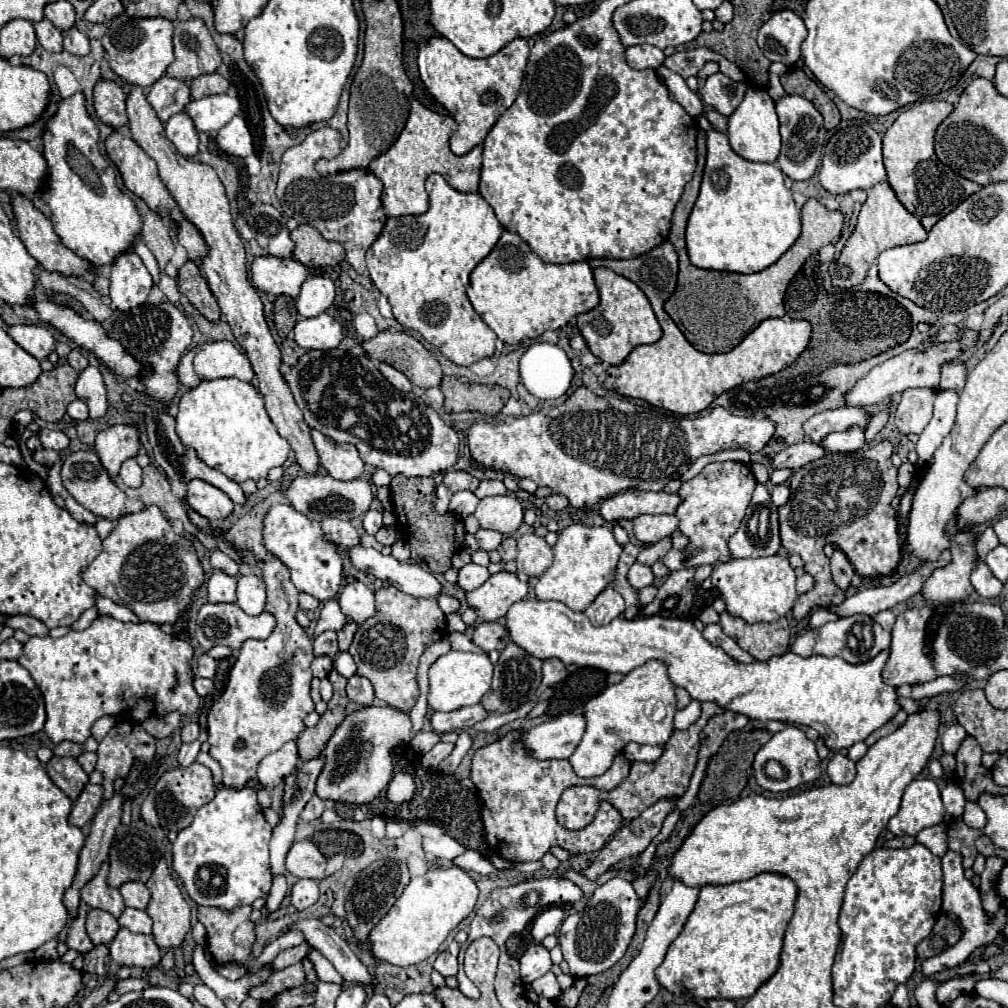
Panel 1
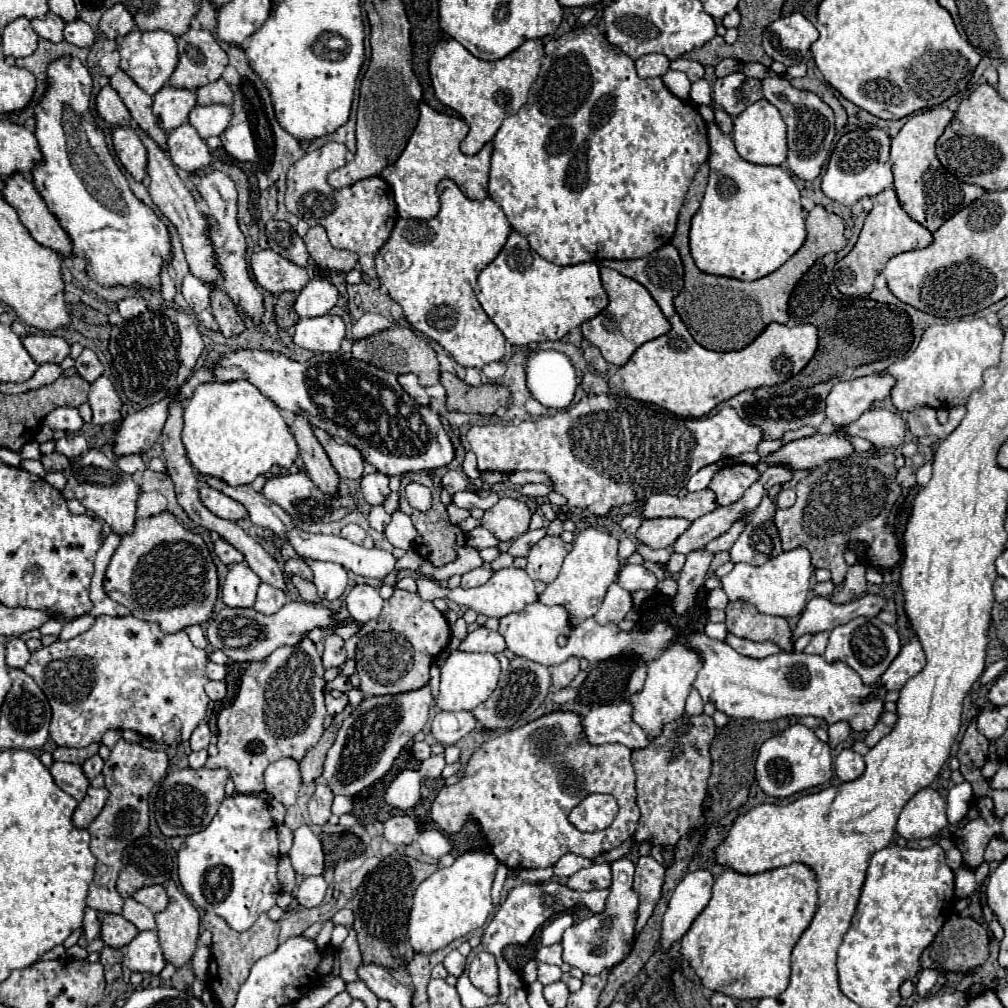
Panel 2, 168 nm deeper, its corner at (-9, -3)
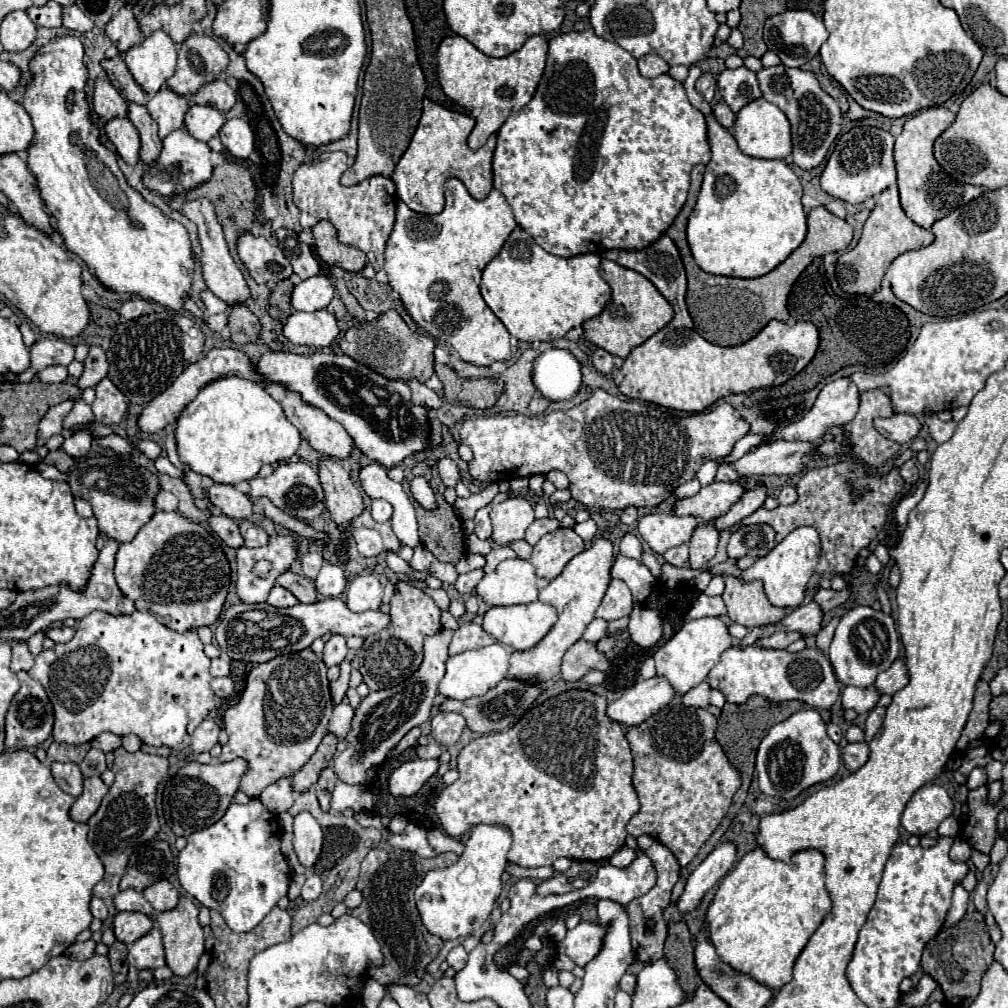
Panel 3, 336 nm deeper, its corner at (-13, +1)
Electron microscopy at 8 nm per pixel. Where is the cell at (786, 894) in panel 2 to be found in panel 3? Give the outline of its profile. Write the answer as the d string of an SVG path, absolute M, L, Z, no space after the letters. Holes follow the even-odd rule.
M756 848L748 852L720 882L714 900L706 910L708 940L714 944L716 954L722 962L730 964L742 974L748 974L750 978L772 990L780 990L792 980L796 956L802 952L814 930L822 924L830 908L832 902L824 888L824 856L818 850L796 852L788 864L772 860L760 848Z

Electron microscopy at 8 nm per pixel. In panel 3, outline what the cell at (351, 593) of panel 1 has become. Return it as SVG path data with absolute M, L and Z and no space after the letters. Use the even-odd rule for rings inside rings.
M360 574L348 584L348 608L352 612L378 610L382 606L382 584L372 574Z

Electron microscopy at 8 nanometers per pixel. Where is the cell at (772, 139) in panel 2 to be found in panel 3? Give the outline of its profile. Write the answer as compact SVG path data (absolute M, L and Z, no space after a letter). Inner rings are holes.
M758 98L756 102L750 102L748 106L744 106L744 110L740 110L736 114L732 134L734 134L740 150L748 156L754 156L754 158L766 158L766 160L780 158L780 160L784 160L792 152L790 122L788 122L786 114L776 104L772 104L764 98Z

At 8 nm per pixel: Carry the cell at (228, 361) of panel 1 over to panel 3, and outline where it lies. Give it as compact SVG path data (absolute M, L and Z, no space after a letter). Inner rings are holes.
M268 350L256 362L256 372L268 382L298 392L306 404L320 408L328 418L340 422L352 436L354 446L388 470L398 466L404 458L428 448L428 410L412 404L408 384L404 380L390 380L346 354L314 352L312 356L298 356Z

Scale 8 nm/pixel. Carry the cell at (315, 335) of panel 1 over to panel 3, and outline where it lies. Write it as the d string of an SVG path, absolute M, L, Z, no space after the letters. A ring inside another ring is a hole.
M328 310L294 312L284 324L284 336L292 344L330 348L340 334L338 320Z

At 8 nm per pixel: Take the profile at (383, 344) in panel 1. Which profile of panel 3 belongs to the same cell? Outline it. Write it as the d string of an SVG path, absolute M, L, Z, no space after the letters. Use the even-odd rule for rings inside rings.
M388 310L380 318L372 322L358 322L352 326L342 338L340 338L340 350L354 358L360 364L370 366L378 374L384 374L386 378L418 378L420 382L426 382L434 374L434 340L426 334L414 332L408 328L408 324L400 318L396 310Z

